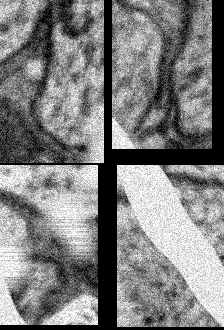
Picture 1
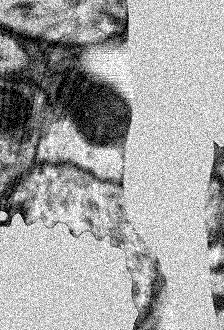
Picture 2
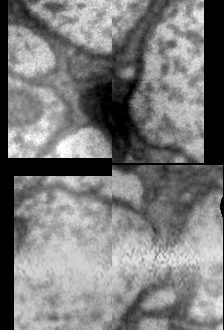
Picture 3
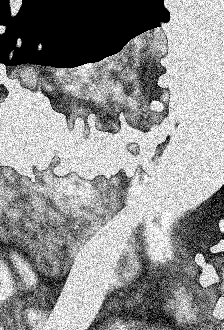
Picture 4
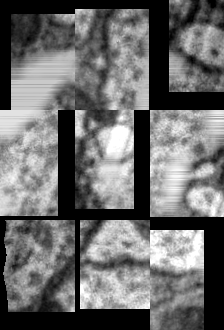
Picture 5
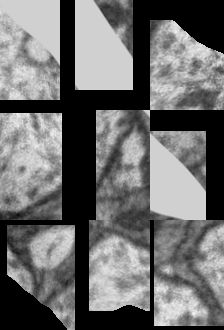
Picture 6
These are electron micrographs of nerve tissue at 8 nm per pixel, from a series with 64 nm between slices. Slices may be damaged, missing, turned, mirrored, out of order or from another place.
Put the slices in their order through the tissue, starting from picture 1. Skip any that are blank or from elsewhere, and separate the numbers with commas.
1, 2, 3, 4, 5, 6

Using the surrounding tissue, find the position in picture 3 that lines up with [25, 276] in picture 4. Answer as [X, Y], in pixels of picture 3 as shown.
[166, 305]

